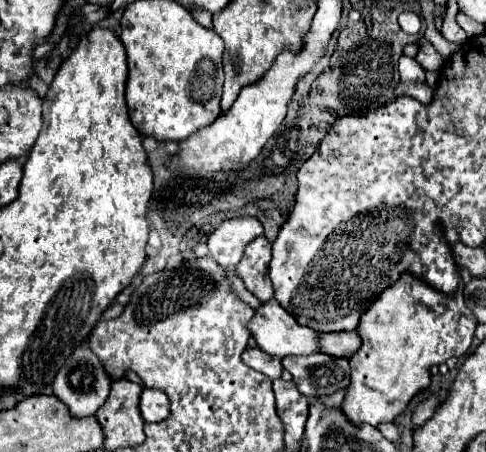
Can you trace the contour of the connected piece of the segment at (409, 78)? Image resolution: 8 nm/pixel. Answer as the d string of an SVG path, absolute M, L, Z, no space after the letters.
M401 56L399 58L399 74L403 82L413 82L413 84L425 84L425 70L417 64L415 58Z

